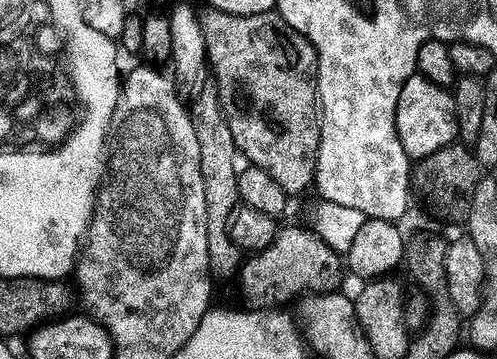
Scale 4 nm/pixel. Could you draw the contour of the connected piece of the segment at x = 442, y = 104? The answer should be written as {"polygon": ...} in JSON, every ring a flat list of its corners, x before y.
{"polygon":[[420,74,413,76,402,90,402,98,398,98,396,127,400,129,400,141,406,154,416,162,457,143,460,128,453,93,424,79]]}

